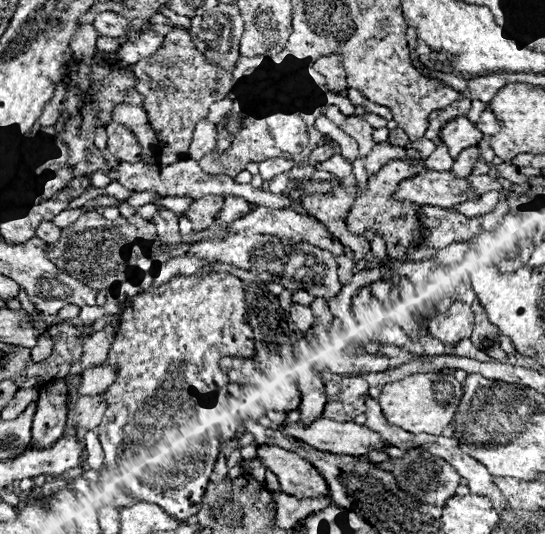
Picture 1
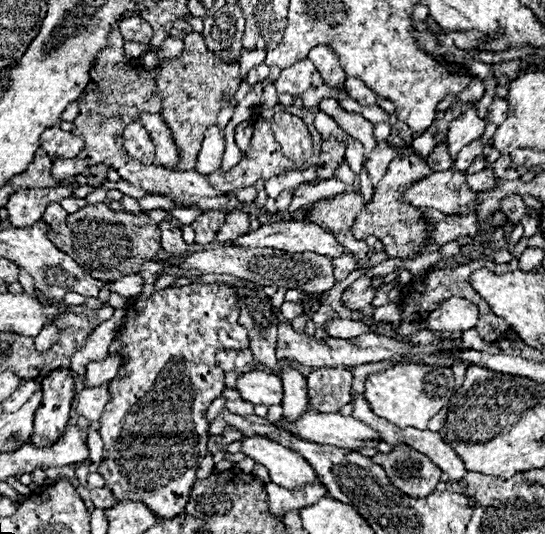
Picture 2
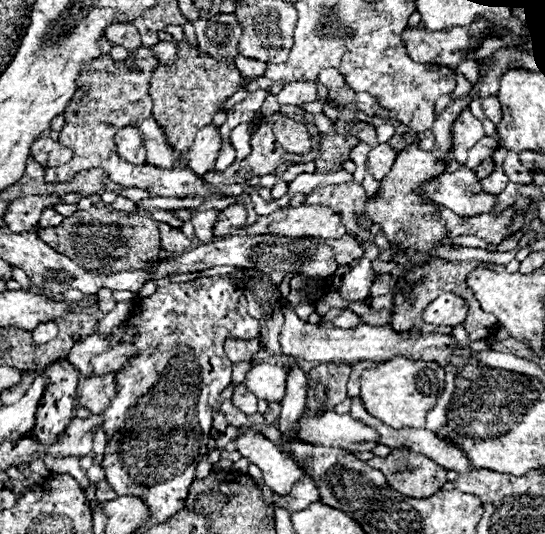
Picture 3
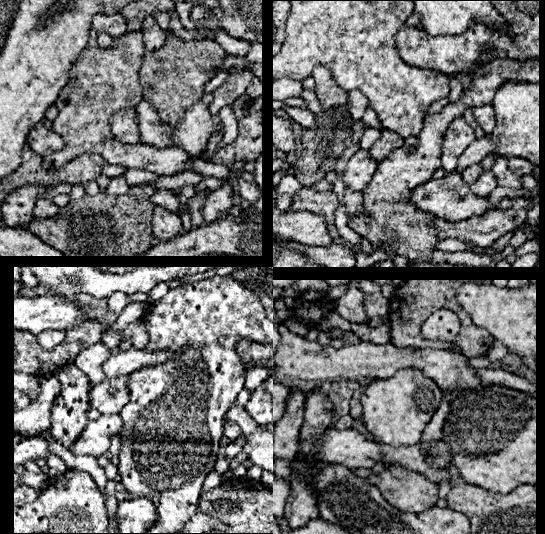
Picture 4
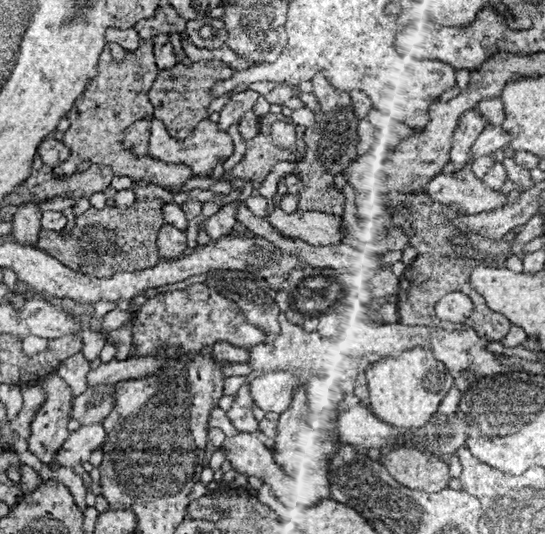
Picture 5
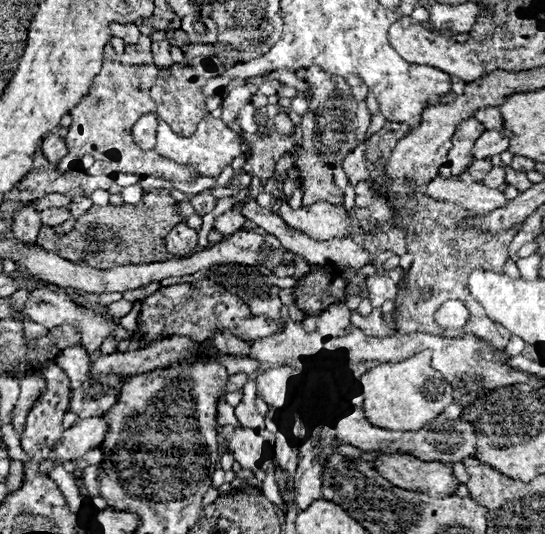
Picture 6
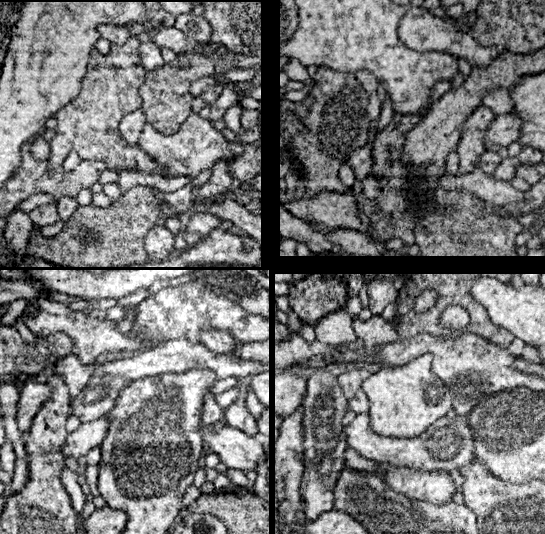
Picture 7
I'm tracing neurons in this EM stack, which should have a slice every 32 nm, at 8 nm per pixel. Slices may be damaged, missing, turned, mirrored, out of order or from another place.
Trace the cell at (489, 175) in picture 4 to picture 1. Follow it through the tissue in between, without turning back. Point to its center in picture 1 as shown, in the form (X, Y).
(485, 184)

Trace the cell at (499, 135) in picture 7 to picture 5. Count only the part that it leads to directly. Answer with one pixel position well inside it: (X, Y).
(494, 138)

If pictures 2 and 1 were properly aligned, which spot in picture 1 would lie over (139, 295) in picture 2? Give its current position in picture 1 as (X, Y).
(137, 296)

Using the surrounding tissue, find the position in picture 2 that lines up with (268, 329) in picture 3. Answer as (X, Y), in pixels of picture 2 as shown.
(260, 339)

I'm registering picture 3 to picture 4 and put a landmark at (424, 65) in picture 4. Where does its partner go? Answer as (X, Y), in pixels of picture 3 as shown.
(428, 60)

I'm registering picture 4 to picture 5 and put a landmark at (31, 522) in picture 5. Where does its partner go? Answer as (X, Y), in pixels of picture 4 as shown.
(57, 508)

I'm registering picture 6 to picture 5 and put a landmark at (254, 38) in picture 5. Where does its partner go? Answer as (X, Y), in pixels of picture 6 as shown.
(248, 31)

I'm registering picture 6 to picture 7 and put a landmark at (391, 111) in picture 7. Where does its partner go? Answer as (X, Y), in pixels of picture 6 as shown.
(381, 116)

